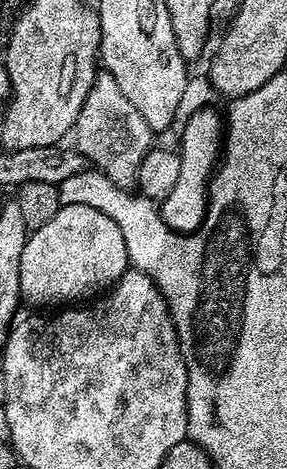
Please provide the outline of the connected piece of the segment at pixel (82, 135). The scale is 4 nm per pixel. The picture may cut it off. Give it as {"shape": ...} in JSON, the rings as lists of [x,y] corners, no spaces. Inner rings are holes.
{"shape":[[[105,70],[96,71],[92,88],[77,114],[74,136],[74,147],[87,159],[88,165],[94,166],[119,188],[136,187],[141,162],[153,147],[153,133],[141,114],[137,114],[133,102],[121,94],[121,86],[117,86]]]}

